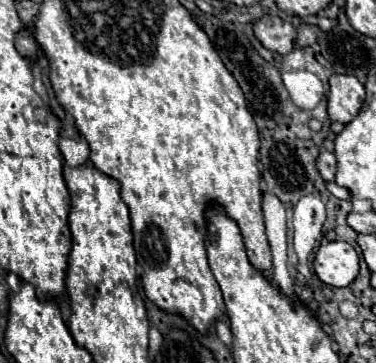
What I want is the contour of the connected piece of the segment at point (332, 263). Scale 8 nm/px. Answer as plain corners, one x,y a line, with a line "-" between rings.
322,242
316,252
314,270
324,284
346,288
360,272
360,258
348,242

